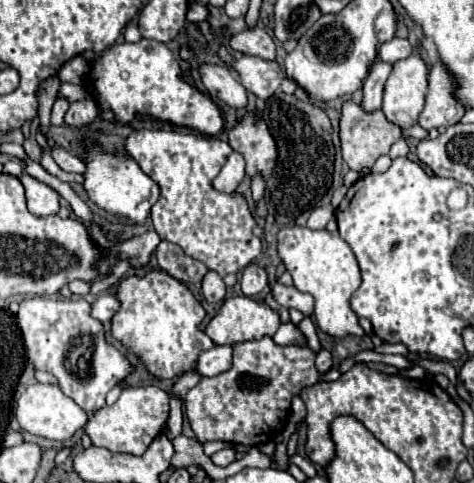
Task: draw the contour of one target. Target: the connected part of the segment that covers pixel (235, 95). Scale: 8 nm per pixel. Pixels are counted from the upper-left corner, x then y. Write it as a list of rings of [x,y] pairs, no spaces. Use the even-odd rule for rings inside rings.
[[[202,65],[202,83],[212,97],[218,97],[232,109],[244,109],[248,105],[248,93],[242,83],[238,83],[232,73],[222,65]]]

